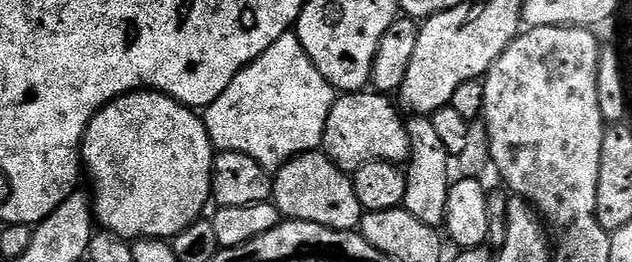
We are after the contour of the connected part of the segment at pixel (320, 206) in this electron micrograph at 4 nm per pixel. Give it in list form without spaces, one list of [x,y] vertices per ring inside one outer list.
[[[323,152],[299,154],[275,171],[271,201],[275,202],[285,219],[322,224],[335,230],[355,231],[366,213],[358,204],[358,196],[354,196],[351,177]]]

